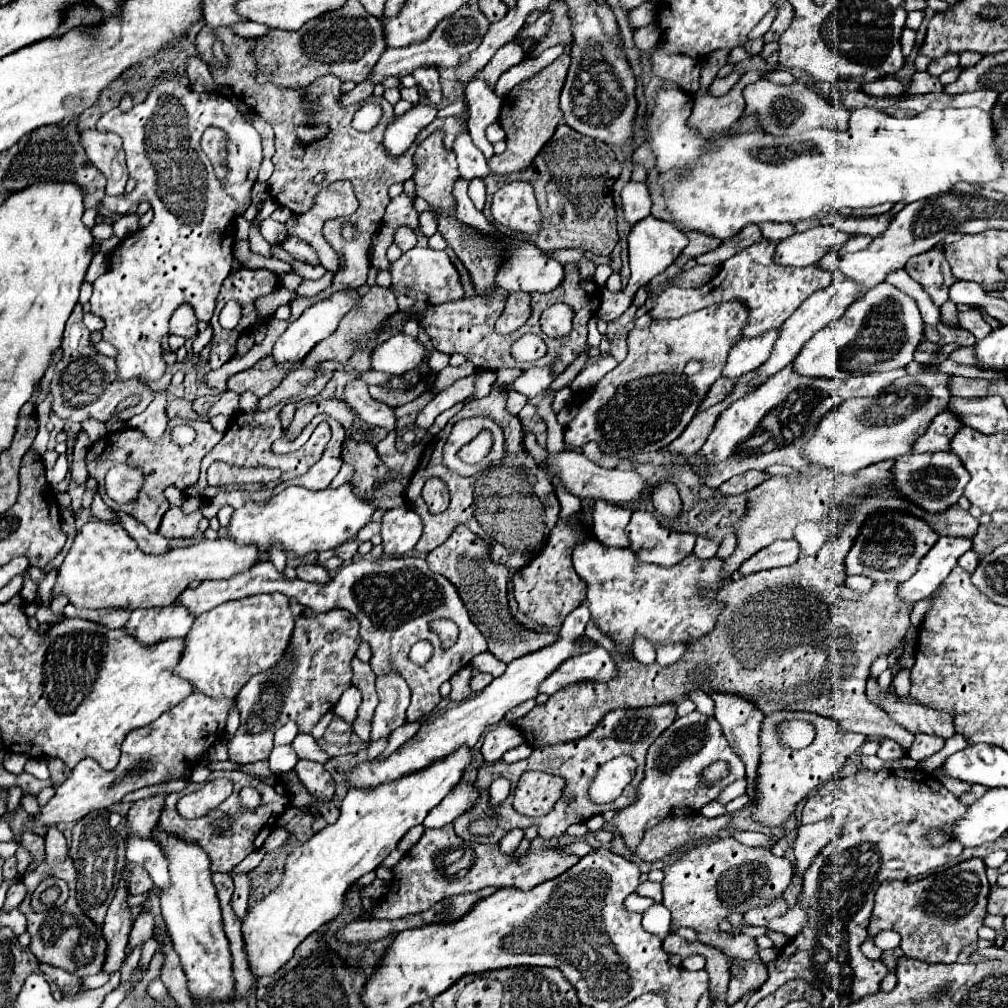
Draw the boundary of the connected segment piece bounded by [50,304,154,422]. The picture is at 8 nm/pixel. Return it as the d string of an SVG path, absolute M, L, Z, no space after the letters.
M76 304L72 310L72 316L66 322L64 328L64 338L62 338L62 348L64 348L64 358L56 364L54 376L52 376L52 394L54 394L54 402L52 402L52 410L54 414L58 414L64 420L72 420L72 422L82 422L88 416L94 416L102 422L106 422L112 412L116 410L116 406L128 398L128 396L138 396L140 402L138 406L130 406L124 408L120 412L122 420L130 420L132 416L144 412L148 408L148 404L152 402L152 392L146 390L140 384L130 384L130 380L116 380L116 364L114 358L106 358L100 356L92 346L90 346L90 330L84 326L82 322L82 306Z

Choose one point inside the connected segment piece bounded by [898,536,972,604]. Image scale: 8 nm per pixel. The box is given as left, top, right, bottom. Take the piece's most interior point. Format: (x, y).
(943, 556)

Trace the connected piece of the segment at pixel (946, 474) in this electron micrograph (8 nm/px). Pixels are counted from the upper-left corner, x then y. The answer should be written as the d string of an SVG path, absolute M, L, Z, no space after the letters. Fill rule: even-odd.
M910 452L896 460L894 480L906 498L914 500L916 504L920 504L922 508L926 508L932 514L942 514L942 510L946 510L958 502L964 486L970 480L970 474L962 466L960 458L952 452L934 452L934 454Z

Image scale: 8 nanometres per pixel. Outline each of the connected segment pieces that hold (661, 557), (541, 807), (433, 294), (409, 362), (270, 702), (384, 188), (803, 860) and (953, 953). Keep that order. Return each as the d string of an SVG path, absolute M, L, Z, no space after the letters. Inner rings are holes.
M636 510L626 526L626 532L632 542L630 550L642 562L660 566L672 566L674 562L680 562L692 552L696 542L696 534L670 530L662 526L648 510Z
M522 774L514 790L514 810L526 816L544 816L560 800L564 792L560 776L550 774Z
M412 248L404 252L398 260L390 262L390 276L392 276L392 288L396 292L404 290L404 296L410 296L414 300L428 300L428 304L444 304L452 300L460 300L464 296L460 276L456 268L452 266L446 252L436 252L432 248Z
M394 334L370 352L372 370L386 374L406 374L424 361L426 347L408 334Z
M292 602L294 608L294 634L290 638L290 650L278 666L270 666L262 674L254 674L250 682L236 696L240 710L240 728L228 742L228 758L238 764L268 760L272 752L274 732L280 722L298 722L298 730L310 734L318 720L336 706L342 692L352 686L350 660L360 646L358 620L348 610L328 610L326 614L314 614L308 606ZM250 720L250 732L248 732Z
M204 26L198 36L196 36L196 52L198 58L204 60L210 68L210 74L214 78L216 84L220 86L228 86L232 90L232 94L236 98L240 98L242 102L246 102L246 106L250 106L256 114L260 114L272 128L276 134L276 154L272 156L274 162L274 174L268 180L268 190L270 196L284 208L290 208L292 212L300 214L310 210L310 206L314 204L314 198L320 194L322 186L312 184L312 176L318 172L326 172L326 180L324 182L336 182L336 180L350 180L356 192L356 198L360 202L358 210L354 214L350 214L344 220L354 222L360 228L360 234L354 242L346 242L340 236L340 218L328 220L324 224L324 238L328 240L328 244L336 250L342 252L338 254L340 258L340 268L332 280L332 286L320 292L317 296L296 297L296 300L290 302L292 308L292 320L296 320L310 304L314 304L314 300L324 300L330 297L334 292L342 290L342 288L360 288L362 284L366 284L368 280L368 272L370 272L370 242L372 236L378 232L378 228L382 226L382 214L390 202L388 198L388 188L392 184L398 182L406 182L408 178L412 178L414 174L414 164L412 164L412 156L414 150L422 140L427 138L436 128L444 128L446 130L446 146L452 148L452 138L456 138L462 132L468 132L466 120L462 116L454 116L454 118L438 118L436 117L426 128L424 128L416 137L410 148L402 154L402 156L390 156L384 148L384 130L386 124L390 120L390 116L394 114L392 106L384 100L384 98L374 98L370 96L364 102L376 102L382 106L384 110L384 118L378 122L378 126L372 132L358 132L350 126L350 120L354 116L354 112L364 104L352 104L352 106L342 106L342 80L334 78L334 76L322 76L318 80L314 80L310 86L306 86L306 90L286 90L280 86L274 86L272 82L258 82L258 66L254 66L254 38L242 38L238 36L232 28L224 26L220 30L214 30L210 26ZM214 42L222 42L224 54L226 54L226 64L222 64L214 52L212 46ZM298 126L326 126L328 134L324 138L312 140L308 144L304 144L298 134L296 128ZM296 148L302 148L304 154L294 156Z
M822 820L816 824L808 824L808 826L800 826L798 828L798 838L794 842L794 854L796 854L796 872L798 872L798 880L804 878L810 862L814 860L814 856L834 838L838 838L838 834L842 832L842 824L838 820Z
M970 858L942 872L930 874L918 882L888 880L880 886L874 900L874 912L868 932L874 936L882 930L896 930L902 936L902 952L922 962L950 964L964 946L978 940L978 928L988 914L987 896L982 898L982 876L986 864L982 858Z

